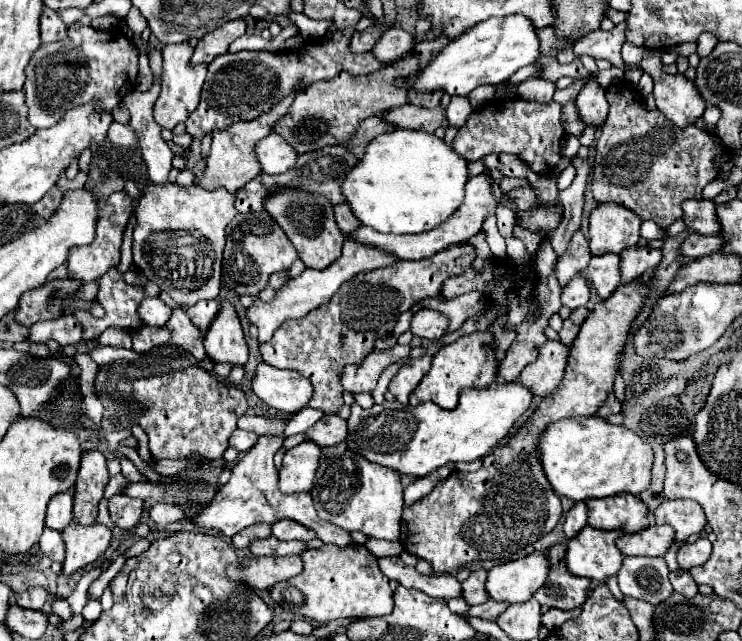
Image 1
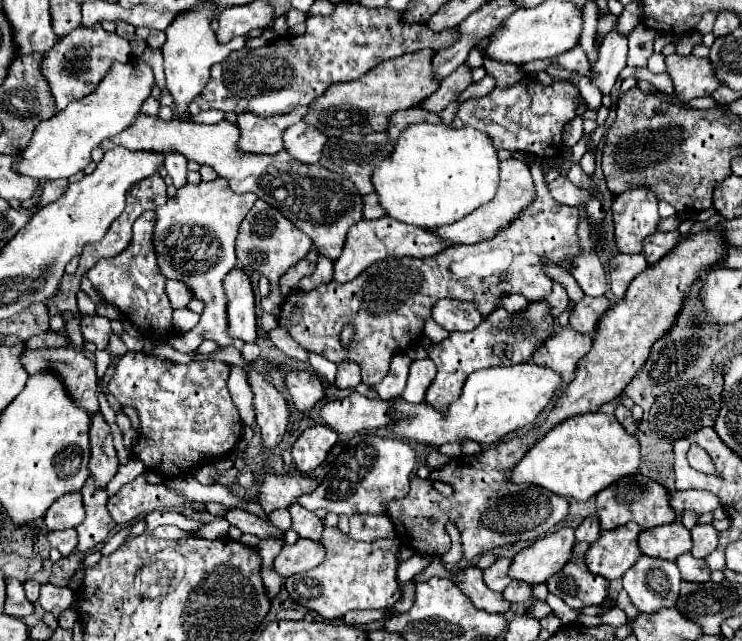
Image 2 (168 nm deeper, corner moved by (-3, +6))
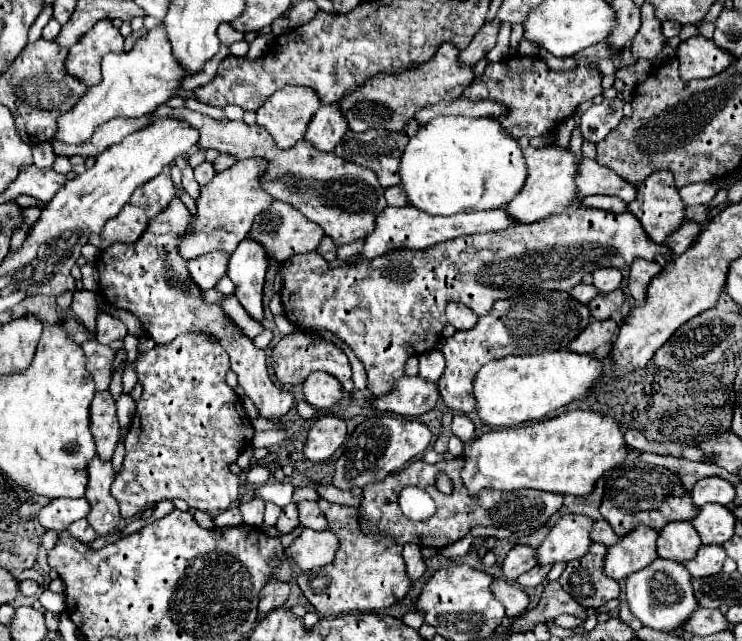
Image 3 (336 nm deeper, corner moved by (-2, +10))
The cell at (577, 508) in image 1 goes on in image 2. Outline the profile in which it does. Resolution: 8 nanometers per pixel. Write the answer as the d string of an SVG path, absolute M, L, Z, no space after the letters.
M597 516L585 518L583 524L575 530L577 540L585 540L585 542L589 542L589 544L597 542L597 540L599 540L599 534L601 534L601 526L599 526L599 518L597 518Z

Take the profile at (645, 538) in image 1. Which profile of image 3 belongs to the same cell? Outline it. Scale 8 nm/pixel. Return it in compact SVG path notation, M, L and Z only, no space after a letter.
M670 522L658 532L658 556L674 562L694 558L700 548L700 536L690 522Z

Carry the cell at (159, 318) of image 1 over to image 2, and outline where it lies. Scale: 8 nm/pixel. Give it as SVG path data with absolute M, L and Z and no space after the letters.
M179 280L167 282L167 296L175 308L185 308L193 300L191 290L187 290L185 282L179 282Z

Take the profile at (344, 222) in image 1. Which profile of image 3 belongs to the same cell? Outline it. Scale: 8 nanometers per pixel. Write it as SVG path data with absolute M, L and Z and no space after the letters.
M400 186L386 188L384 196L386 196L388 206L404 206L404 204L408 204L408 202L406 202L406 198L402 198L402 188L400 188Z

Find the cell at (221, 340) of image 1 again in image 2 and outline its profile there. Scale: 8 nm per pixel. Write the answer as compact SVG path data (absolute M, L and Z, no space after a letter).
M233 268L223 278L225 294L229 300L229 334L241 338L243 342L255 342L257 338L257 314L255 314L255 294L251 286L251 276L245 270Z

